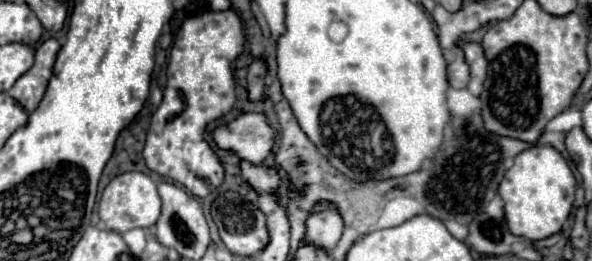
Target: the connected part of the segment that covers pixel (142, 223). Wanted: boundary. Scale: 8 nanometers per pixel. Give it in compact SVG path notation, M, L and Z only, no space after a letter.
M124 172L112 178L98 202L98 214L100 214L100 220L110 230L118 230L118 232L152 226L160 216L160 196L158 196L156 184L150 180L150 176L142 172Z

